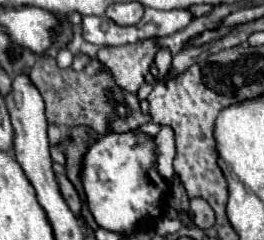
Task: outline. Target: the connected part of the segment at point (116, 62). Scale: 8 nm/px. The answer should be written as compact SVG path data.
M146 38L144 42L124 46L104 46L98 50L98 60L110 68L116 82L128 92L138 92L144 76L158 52L158 38Z

